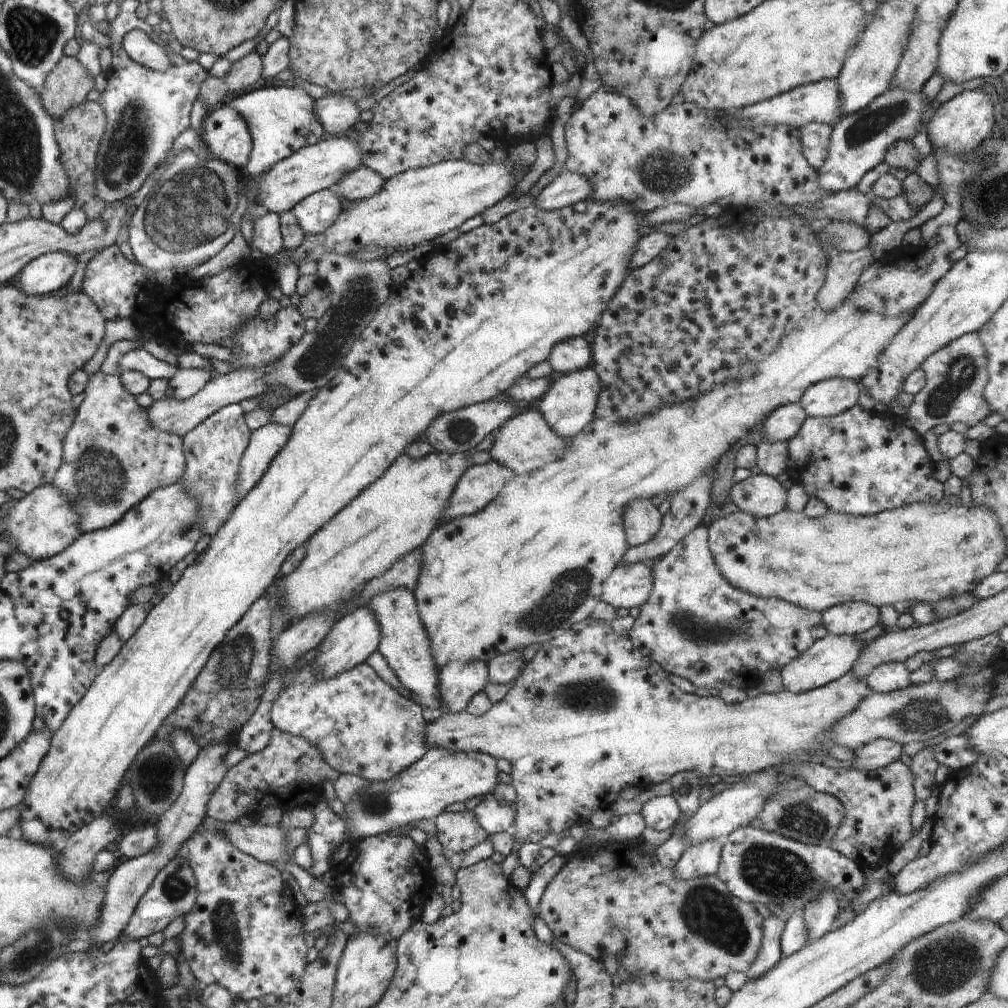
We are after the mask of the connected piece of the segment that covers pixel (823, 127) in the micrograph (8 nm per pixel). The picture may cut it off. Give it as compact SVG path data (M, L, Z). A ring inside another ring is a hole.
M810 123L799 129L804 156L817 170L826 162L832 129L824 123Z

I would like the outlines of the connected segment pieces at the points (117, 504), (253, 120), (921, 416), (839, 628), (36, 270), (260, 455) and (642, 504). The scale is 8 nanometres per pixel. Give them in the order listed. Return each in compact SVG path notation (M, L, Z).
M102 371L89 376L86 388L84 389L84 400L77 409L78 426L74 426L74 430L70 430L70 438L65 438L64 446L64 466L59 470L54 482L51 484L62 489L71 500L71 503L77 508L81 516L81 530L82 532L100 530L108 528L112 524L116 524L123 514L126 514L130 508L142 502L154 489L161 486L173 485L184 477L185 470L188 468L188 456L185 454L184 438L178 435L173 435L158 429L155 429L149 423L148 410L139 406L136 403L135 396L131 395L129 391L122 386L121 378L118 375L107 375Z
M260 86L233 97L228 106L234 107L249 125L253 148L249 161L243 166L248 181L265 173L275 162L296 153L305 145L313 145L326 136L314 114L315 100L298 86Z
M977 332L966 333L943 346L926 358L920 367L925 374L925 385L914 395L914 400L904 416L907 428L923 435L937 424L964 423L970 428L991 414L991 408L983 397L984 387L989 381L987 354Z
M850 601L831 606L822 612L822 622L833 635L855 636L879 623L877 606L864 601Z
M62 251L43 254L29 262L12 284L23 293L46 296L60 292L76 270L76 258Z
M268 423L253 432L253 438L242 458L237 488L239 497L256 486L264 476L274 457L284 448L291 435L292 427L279 423Z
M650 498L631 500L623 510L622 532L630 547L652 540L661 529L663 515Z

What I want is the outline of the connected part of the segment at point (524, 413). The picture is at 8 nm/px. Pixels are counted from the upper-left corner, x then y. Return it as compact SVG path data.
M523 407L502 424L496 434L494 447L490 451L492 460L513 470L516 475L525 475L562 458L569 448L569 440L560 436L545 421L542 413L529 407Z

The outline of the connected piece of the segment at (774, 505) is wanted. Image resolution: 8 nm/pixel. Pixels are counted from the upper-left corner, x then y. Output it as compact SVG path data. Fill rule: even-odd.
M752 475L734 483L728 496L740 511L754 517L767 517L779 513L786 507L788 489L776 477L770 475Z

